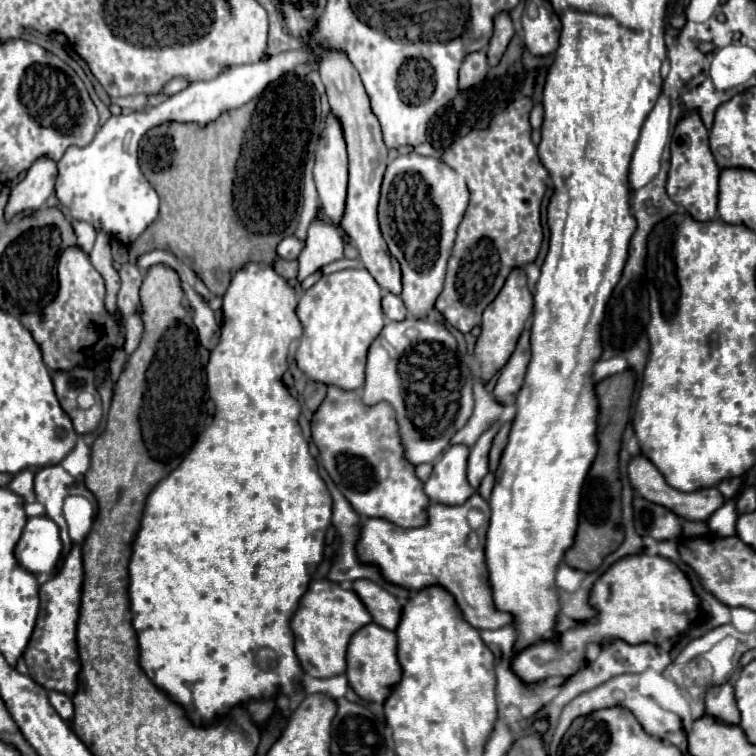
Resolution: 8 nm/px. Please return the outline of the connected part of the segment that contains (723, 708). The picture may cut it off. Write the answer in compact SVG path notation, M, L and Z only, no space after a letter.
M732 684L712 686L706 692L706 714L726 724L740 724L740 710L734 700Z

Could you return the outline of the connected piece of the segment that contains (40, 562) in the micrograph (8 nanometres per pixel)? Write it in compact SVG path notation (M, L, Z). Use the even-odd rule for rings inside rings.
M48 516L28 518L14 548L18 564L32 574L52 574L62 554L62 540L56 524Z

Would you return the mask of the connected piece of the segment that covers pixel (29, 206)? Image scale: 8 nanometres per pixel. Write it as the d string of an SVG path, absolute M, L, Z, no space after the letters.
M40 156L26 172L12 192L6 206L6 218L10 220L22 210L38 210L44 206L48 196L54 192L54 182L58 176L56 162L48 156Z

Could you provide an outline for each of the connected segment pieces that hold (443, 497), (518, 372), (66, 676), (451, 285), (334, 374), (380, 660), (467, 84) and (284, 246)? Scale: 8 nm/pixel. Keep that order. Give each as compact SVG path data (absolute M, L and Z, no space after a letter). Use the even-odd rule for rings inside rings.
M450 444L440 460L434 464L434 470L424 484L424 492L432 502L442 504L464 504L472 494L474 488L468 484L466 478L466 460L470 448L464 444Z
M524 330L518 344L516 344L516 350L510 356L510 360L498 372L498 380L496 380L492 396L504 406L514 404L514 398L516 398L516 394L518 394L522 382L524 382L524 374L526 374L528 360L530 360L530 342L528 342L528 338L530 338L530 330Z
M74 546L64 566L58 574L54 574L48 582L40 586L40 612L32 638L22 654L28 666L30 676L44 686L46 690L62 692L72 696L78 688L78 672L80 672L80 656L76 646L76 624L78 624L78 610L80 610L80 588L82 588L82 549Z
M530 98L514 100L490 120L488 128L468 132L444 152L444 164L464 176L470 190L470 204L458 226L436 310L444 316L446 324L462 334L468 334L480 324L482 310L496 298L510 270L536 260L542 244L540 204L546 192L544 180L548 172L540 164L536 146L530 140L530 110Z
M348 268L322 276L302 294L298 304L298 318L304 326L296 350L298 368L308 378L322 384L334 384L344 390L362 388L366 352L384 326L380 300L382 288L366 268Z
M370 622L356 632L348 644L346 678L352 690L366 702L384 702L390 688L400 680L400 664L396 660L396 634Z
M474 52L472 56L468 56L468 60L464 60L462 68L460 68L460 78L458 78L458 90L468 90L472 86L476 86L478 82L484 80L488 72L488 60L484 52Z
M292 234L292 236L284 238L284 240L278 244L278 254L280 254L282 258L286 258L286 260L296 260L304 246L306 246L306 242L300 240L300 238L296 238L296 236Z

